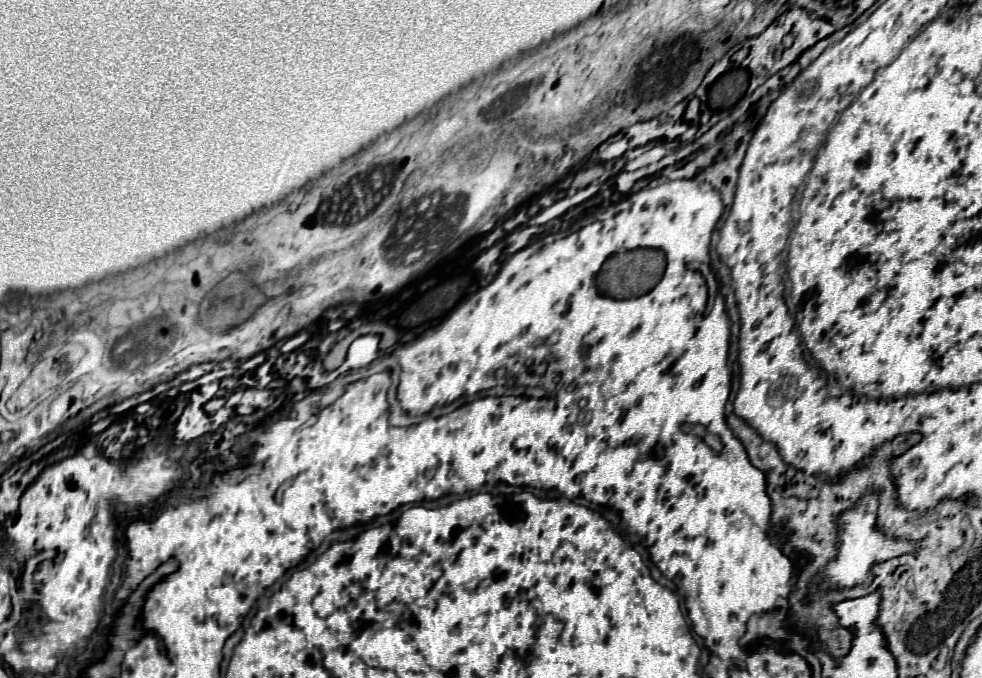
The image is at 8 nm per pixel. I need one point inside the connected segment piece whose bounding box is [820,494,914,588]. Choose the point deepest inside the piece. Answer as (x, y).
(861, 545)

